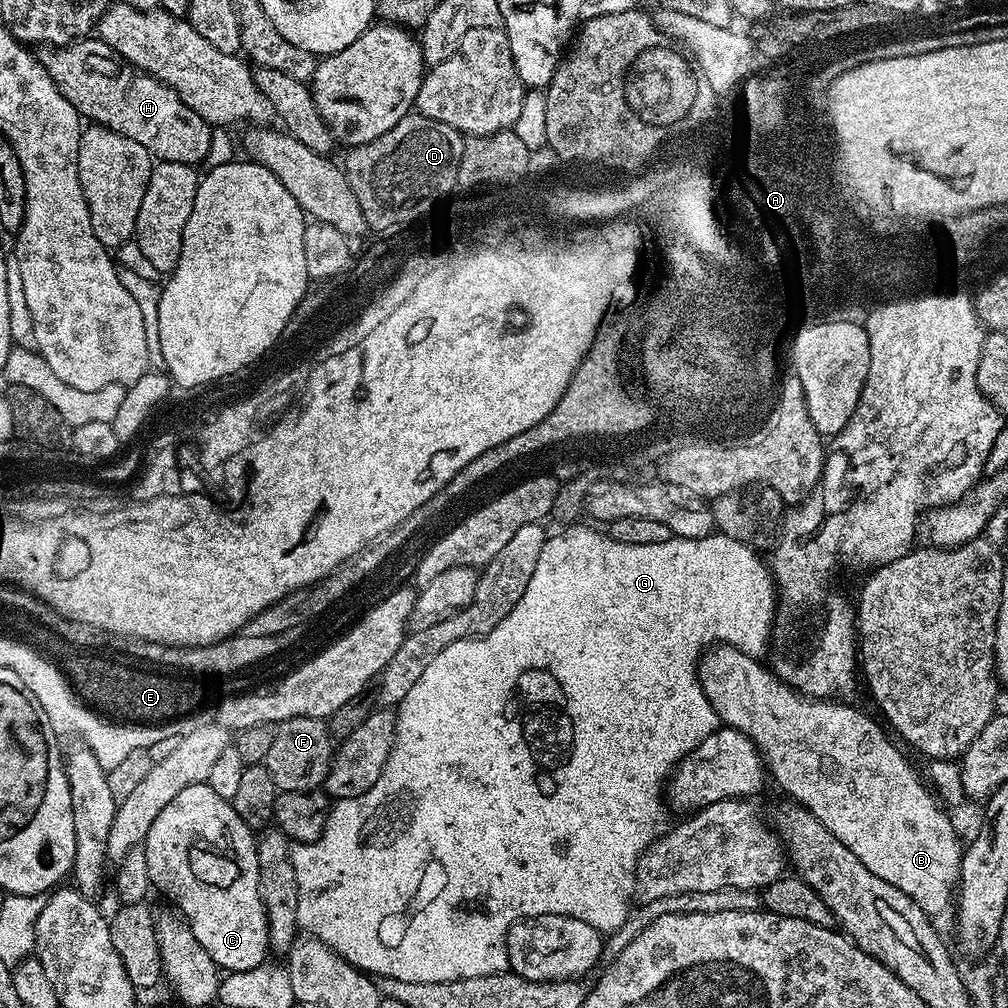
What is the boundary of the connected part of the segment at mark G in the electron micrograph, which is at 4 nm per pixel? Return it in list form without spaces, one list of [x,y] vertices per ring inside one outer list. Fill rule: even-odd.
[[[572,526],[567,530],[560,530],[557,536],[552,534],[547,537],[542,546],[541,557],[536,563],[534,574],[530,578],[530,582],[523,585],[522,591],[524,593],[517,598],[516,605],[508,613],[505,611],[495,621],[495,623],[497,622],[496,625],[493,623],[483,634],[473,635],[467,640],[450,642],[450,646],[446,646],[446,650],[442,650],[442,654],[438,654],[434,658],[434,662],[430,662],[430,666],[426,666],[426,670],[422,670],[422,678],[418,678],[418,682],[414,682],[414,686],[410,686],[406,698],[402,698],[402,702],[395,709],[396,730],[392,733],[392,749],[386,758],[386,764],[382,766],[382,774],[378,778],[378,782],[374,782],[374,786],[370,786],[370,790],[366,790],[366,794],[358,794],[358,798],[335,801],[325,815],[324,828],[319,836],[307,842],[296,842],[291,845],[294,874],[300,879],[301,889],[304,889],[300,893],[296,908],[340,908],[340,916],[344,916],[344,928],[352,928],[352,956],[356,956],[356,960],[360,960],[359,969],[368,972],[372,970],[375,973],[373,975],[396,977],[404,982],[454,982],[456,979],[507,973],[510,968],[508,963],[508,928],[517,920],[545,916],[546,914],[558,914],[559,916],[578,918],[582,922],[594,926],[597,932],[610,934],[619,928],[629,916],[630,907],[628,908],[628,900],[624,897],[624,875],[627,872],[629,875],[635,869],[637,860],[643,855],[645,849],[662,832],[660,823],[664,820],[665,804],[662,799],[662,789],[666,784],[666,775],[673,769],[674,765],[691,754],[697,746],[706,742],[706,738],[710,738],[710,734],[714,734],[722,724],[720,717],[717,716],[711,703],[707,700],[698,677],[696,659],[700,656],[700,647],[706,644],[712,632],[729,632],[732,635],[739,635],[742,630],[748,630],[752,627],[758,630],[757,635],[759,637],[767,637],[770,632],[770,624],[767,619],[763,619],[763,616],[771,617],[773,615],[776,596],[774,582],[770,577],[767,565],[756,560],[754,554],[756,552],[751,547],[732,537],[709,534],[701,536],[698,540],[673,538],[666,542],[638,545],[616,540],[611,534],[604,533],[603,536],[602,533],[595,532],[592,528],[580,527]],[[360,948],[368,948],[368,956],[364,956],[364,952],[360,952]]]

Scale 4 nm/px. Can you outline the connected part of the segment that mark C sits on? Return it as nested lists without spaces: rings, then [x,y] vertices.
[[[207,782],[190,784],[184,790],[178,790],[178,794],[174,794],[174,798],[170,798],[170,802],[166,802],[166,806],[162,806],[162,812],[158,814],[158,818],[154,818],[154,826],[150,826],[150,830],[142,843],[146,850],[146,866],[150,869],[152,888],[155,891],[160,891],[164,896],[169,896],[180,907],[178,909],[179,915],[190,926],[194,938],[198,938],[198,942],[204,947],[206,954],[210,954],[210,958],[216,964],[217,969],[223,970],[225,973],[259,968],[265,963],[264,955],[269,955],[270,952],[268,947],[268,920],[264,914],[264,903],[260,898],[260,867],[256,853],[257,843],[258,840],[253,829],[248,828],[246,822],[242,822],[242,818],[238,818],[231,800],[224,800],[218,794],[214,794],[214,790]]]

